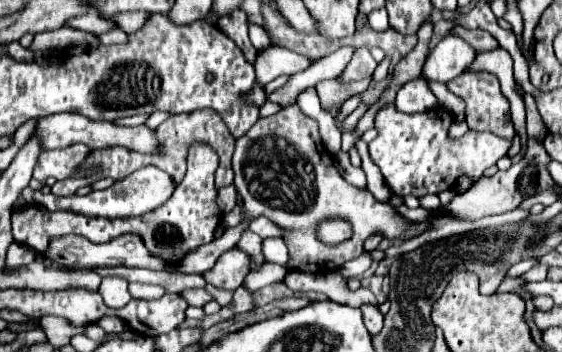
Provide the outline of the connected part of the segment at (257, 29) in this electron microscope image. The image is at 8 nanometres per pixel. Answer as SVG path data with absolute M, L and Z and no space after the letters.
M248 22L248 32L250 32L250 40L256 46L256 50L262 50L262 48L266 48L270 44L270 40L268 40L268 36L266 36L262 26L258 26L254 22Z

